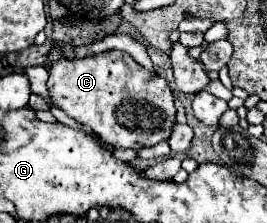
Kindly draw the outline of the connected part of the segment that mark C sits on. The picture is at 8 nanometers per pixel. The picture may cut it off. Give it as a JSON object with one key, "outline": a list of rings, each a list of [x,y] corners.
{"outline":[[[105,51],[87,59],[61,59],[49,69],[49,97],[71,119],[93,131],[105,145],[143,149],[171,135],[173,93],[163,77],[151,75],[131,55]]]}

